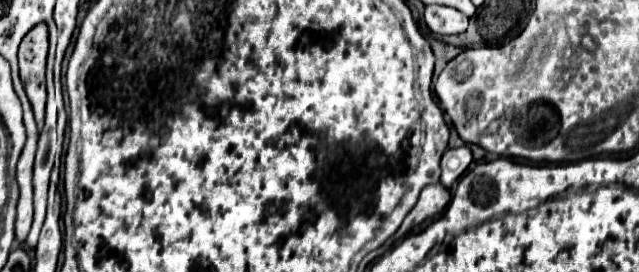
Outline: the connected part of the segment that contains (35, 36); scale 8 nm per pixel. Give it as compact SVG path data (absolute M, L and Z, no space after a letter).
M34 26L20 44L20 78L30 98L38 128L44 126L44 106L46 106L46 56L48 56L48 26Z

